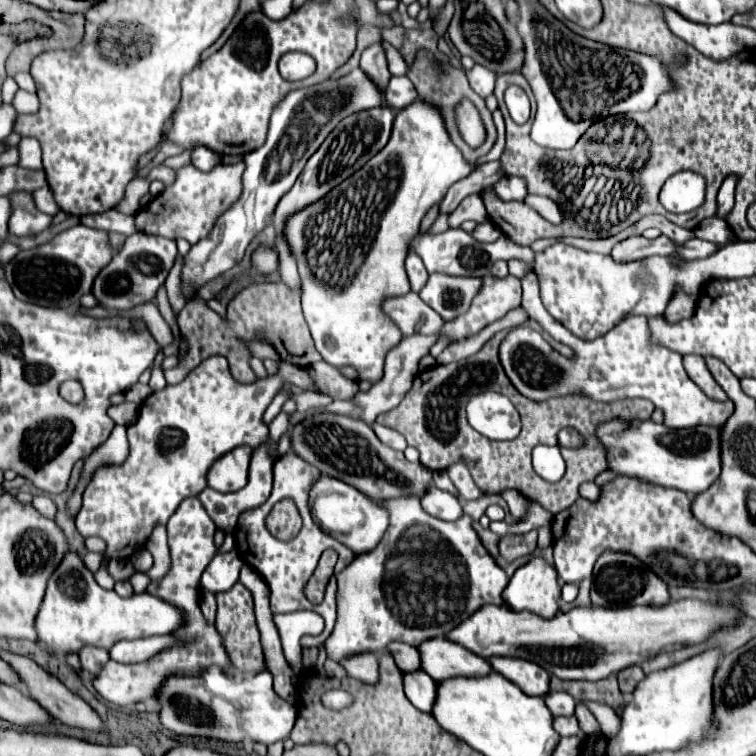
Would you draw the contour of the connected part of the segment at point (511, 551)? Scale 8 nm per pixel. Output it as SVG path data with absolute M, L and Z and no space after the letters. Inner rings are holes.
M537 530L519 534L519 536L505 536L499 542L499 554L507 562L513 562L521 556L529 556L535 550L535 544L537 544Z

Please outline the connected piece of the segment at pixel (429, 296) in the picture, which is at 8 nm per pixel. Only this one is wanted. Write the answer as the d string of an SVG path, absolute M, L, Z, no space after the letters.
M435 272L421 288L419 296L439 316L443 316L443 320L455 320L457 316L467 312L479 288L481 288L481 278L461 278L461 276L447 276Z

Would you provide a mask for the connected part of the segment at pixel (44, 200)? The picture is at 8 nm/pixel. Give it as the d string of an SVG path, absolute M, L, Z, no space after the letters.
M47 186L35 191L35 202L37 202L37 208L49 216L55 216L59 212L59 208L53 200L53 192Z

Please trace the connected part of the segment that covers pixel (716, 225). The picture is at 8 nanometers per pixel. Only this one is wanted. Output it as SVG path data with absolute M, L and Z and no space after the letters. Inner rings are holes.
M717 216L703 220L703 222L699 224L699 228L695 228L693 232L695 232L695 238L707 240L707 242L719 246L719 248L723 248L723 246L735 242L735 236L733 236L731 228L727 226L727 222L721 220L721 218L717 218Z

